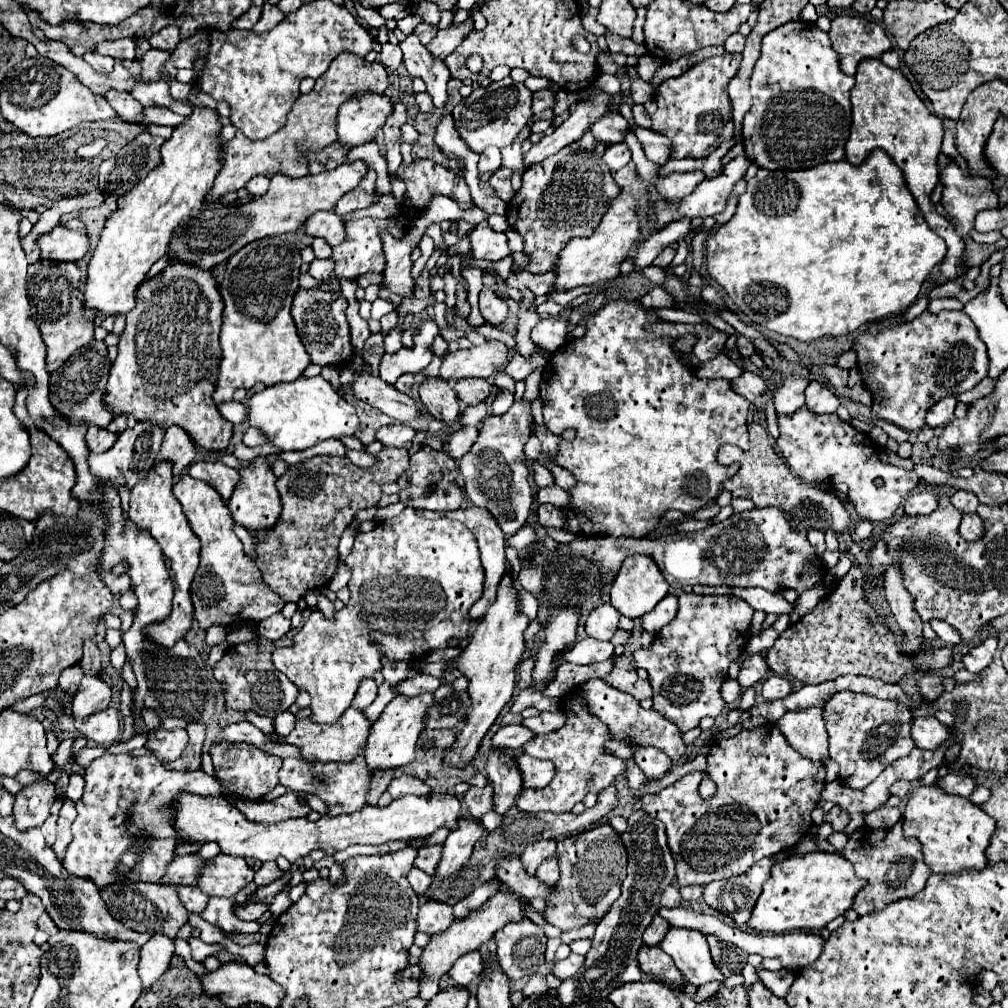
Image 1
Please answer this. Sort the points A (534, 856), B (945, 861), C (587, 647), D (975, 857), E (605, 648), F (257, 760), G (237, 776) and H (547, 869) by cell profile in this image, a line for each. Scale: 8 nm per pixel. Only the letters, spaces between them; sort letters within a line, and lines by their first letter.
A
B D
C E
F G
H

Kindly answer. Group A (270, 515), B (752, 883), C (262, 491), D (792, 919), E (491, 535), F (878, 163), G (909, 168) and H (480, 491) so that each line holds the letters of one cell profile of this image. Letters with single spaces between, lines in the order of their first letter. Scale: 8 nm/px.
A C
B
D
E
F
G
H

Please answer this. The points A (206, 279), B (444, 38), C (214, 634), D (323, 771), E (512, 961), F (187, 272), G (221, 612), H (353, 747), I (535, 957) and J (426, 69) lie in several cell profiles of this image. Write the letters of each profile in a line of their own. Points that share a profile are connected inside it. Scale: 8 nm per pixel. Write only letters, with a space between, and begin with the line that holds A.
A F
B
C
D
E I
G
H
J

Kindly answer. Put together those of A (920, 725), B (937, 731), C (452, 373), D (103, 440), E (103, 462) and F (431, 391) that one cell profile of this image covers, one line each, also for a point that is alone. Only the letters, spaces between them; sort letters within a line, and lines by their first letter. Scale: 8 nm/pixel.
A B
C
D
E
F

